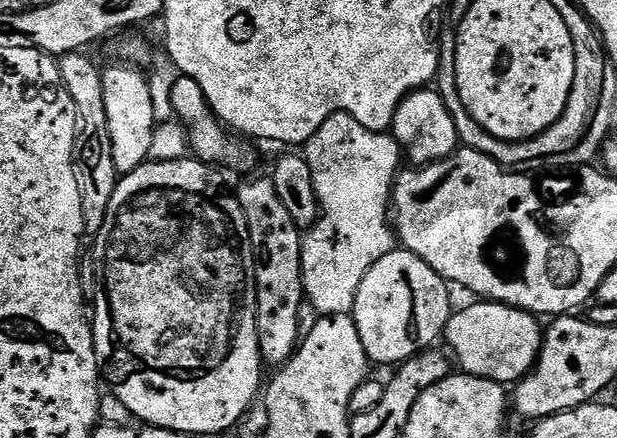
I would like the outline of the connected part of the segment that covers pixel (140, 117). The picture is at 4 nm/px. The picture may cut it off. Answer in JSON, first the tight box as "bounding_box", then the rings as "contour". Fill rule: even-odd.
{"bounding_box":[102,66,156,176],"contour":[[[117,66],[105,68],[102,71],[102,84],[104,85],[104,113],[108,113],[108,133],[112,137],[112,161],[116,161],[119,176],[123,176],[132,173],[150,159],[152,137],[156,124],[152,113],[152,93],[150,92],[149,78],[137,67]]]}

